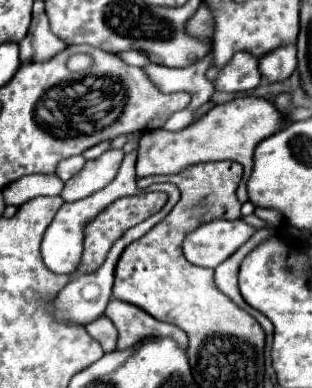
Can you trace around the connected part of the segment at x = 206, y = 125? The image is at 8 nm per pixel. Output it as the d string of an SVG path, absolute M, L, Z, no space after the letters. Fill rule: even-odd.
M237 97L229 103L215 105L203 117L193 121L189 127L171 133L165 129L147 131L137 147L137 177L147 175L171 175L181 173L189 165L207 163L207 161L237 161L243 165L245 175L236 191L241 203L249 201L247 197L247 177L253 171L253 151L259 141L277 133L283 127L283 115L275 109L271 101L259 97Z

